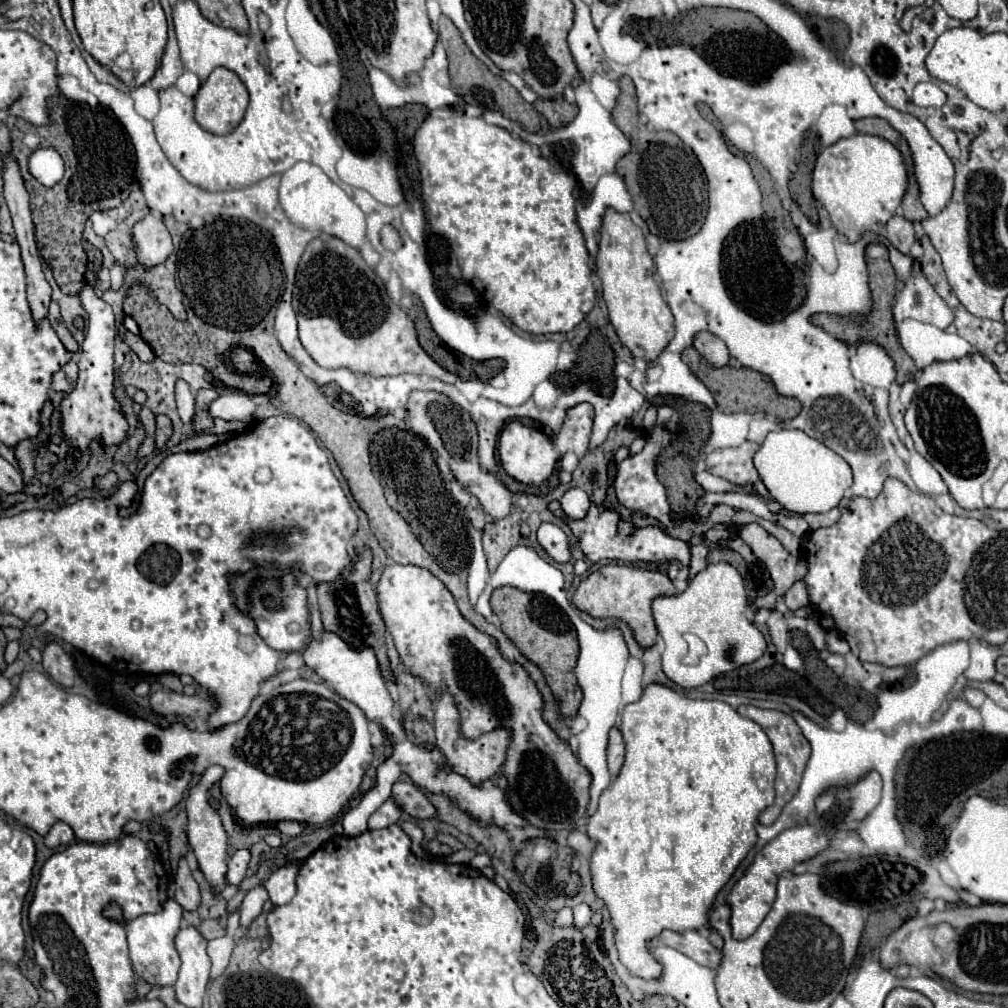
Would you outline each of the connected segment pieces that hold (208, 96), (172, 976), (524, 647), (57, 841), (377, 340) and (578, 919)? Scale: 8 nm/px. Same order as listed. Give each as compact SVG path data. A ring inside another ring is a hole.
M216 67L208 79L200 85L200 91L194 95L196 103L196 121L202 129L216 133L216 135L226 135L230 133L244 117L244 111L248 107L248 89L240 81L240 77L234 71L228 71L226 67Z
M168 899L158 913L144 913L126 925L128 931L128 945L130 945L130 959L132 969L148 981L150 985L172 985L178 977L180 969L180 955L174 947L174 935L182 921L182 907L176 899Z
M500 587L492 593L492 611L502 621L502 631L512 639L512 643L532 661L536 663L546 683L550 685L560 711L564 717L574 715L582 703L582 691L576 683L574 667L578 659L578 637L572 627L568 615L546 595L526 593L516 587ZM520 625L520 627L518 627Z
M56 823L56 825L48 831L48 835L44 837L44 845L54 849L54 847L58 847L58 845L68 845L72 839L74 839L72 829L70 829L66 823Z
M320 233L316 239L312 239L308 243L308 247L300 259L300 265L298 265L292 303L296 309L296 317L298 317L298 331L300 331L302 345L312 355L312 359L326 369L348 367L352 371L370 373L376 377L378 375L400 375L400 373L426 373L426 375L438 377L446 383L454 383L458 379L454 373L450 373L442 365L438 365L420 347L414 321L408 317L406 311L402 311L388 297L384 285L368 269L360 251L356 251L354 247L348 247L342 239Z
M578 903L574 907L574 925L578 929L582 929L584 925L590 923L590 917L592 917L592 909L588 907L588 903Z

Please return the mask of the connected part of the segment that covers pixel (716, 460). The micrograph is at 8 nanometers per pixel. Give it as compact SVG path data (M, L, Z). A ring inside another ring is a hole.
M746 441L740 447L728 447L728 449L714 449L706 455L706 465L712 475L718 475L730 483L744 485L744 483L756 483L758 471L754 467L754 453L758 451L758 443Z

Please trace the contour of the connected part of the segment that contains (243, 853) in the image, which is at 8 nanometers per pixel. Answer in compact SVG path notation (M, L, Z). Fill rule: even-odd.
M238 849L230 859L228 859L228 873L226 879L230 885L238 885L246 877L246 869L250 863L250 849Z

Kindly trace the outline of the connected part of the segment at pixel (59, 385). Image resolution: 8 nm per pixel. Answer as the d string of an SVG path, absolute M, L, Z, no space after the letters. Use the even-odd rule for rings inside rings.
M70 361L52 375L52 389L62 391L62 393L72 391L76 385L76 379L78 379L78 365L76 361Z

